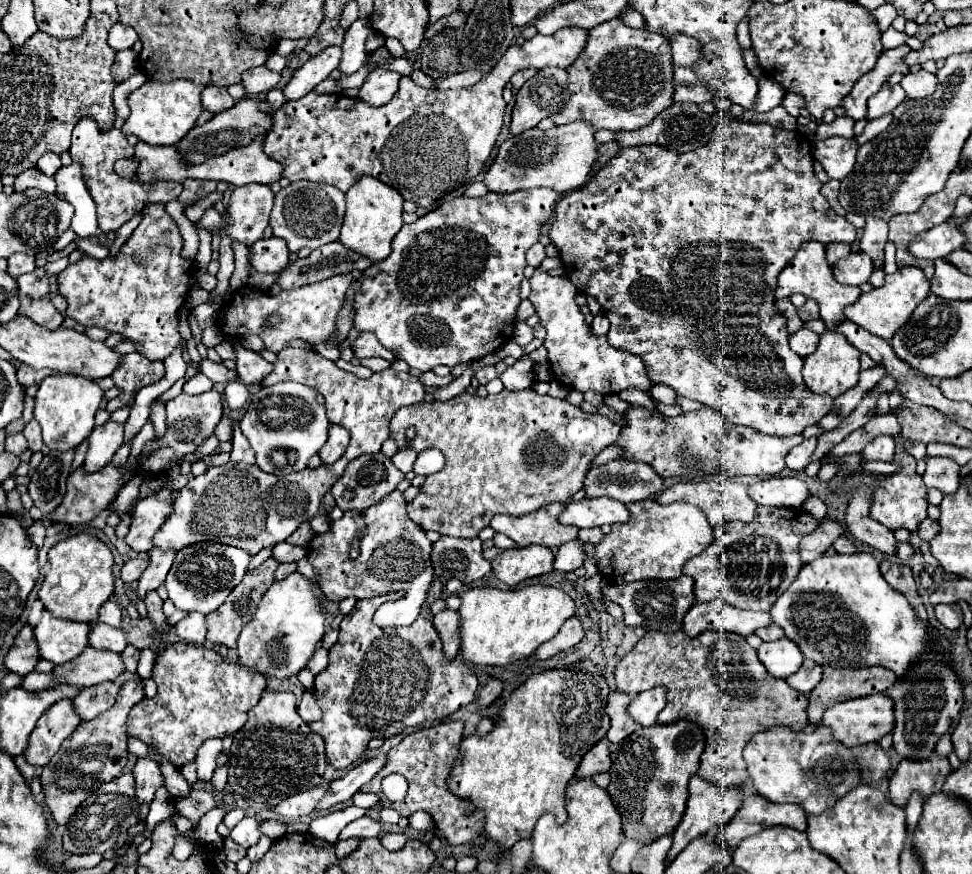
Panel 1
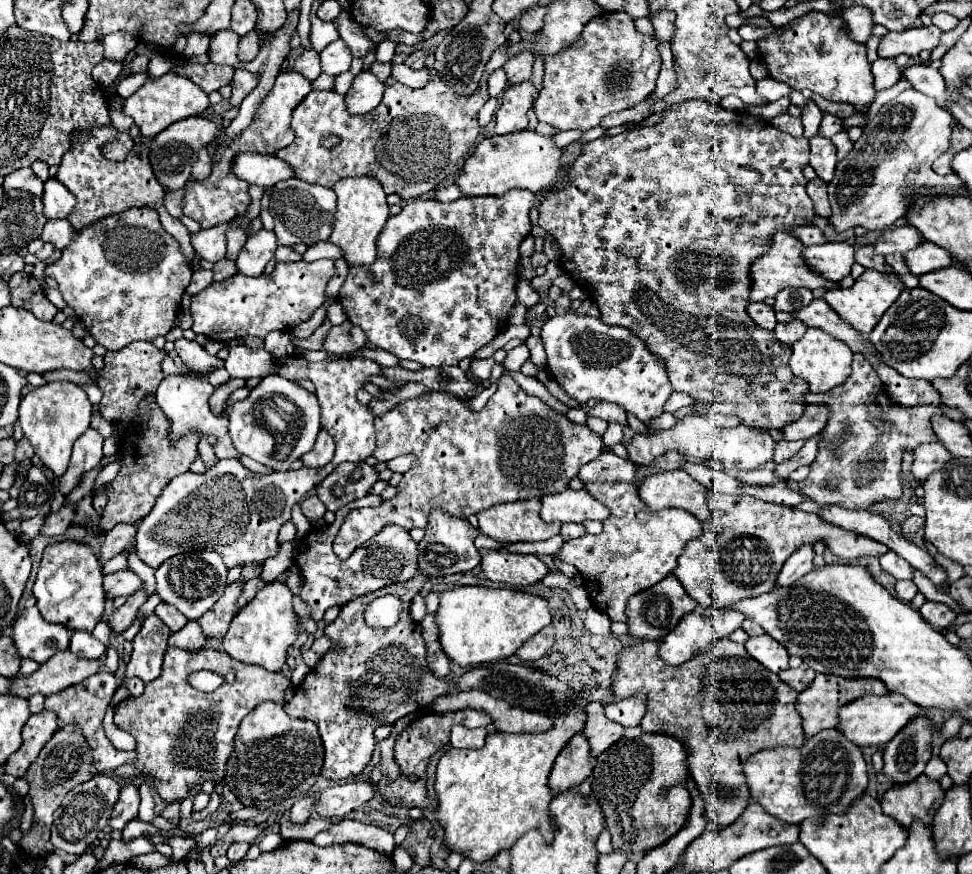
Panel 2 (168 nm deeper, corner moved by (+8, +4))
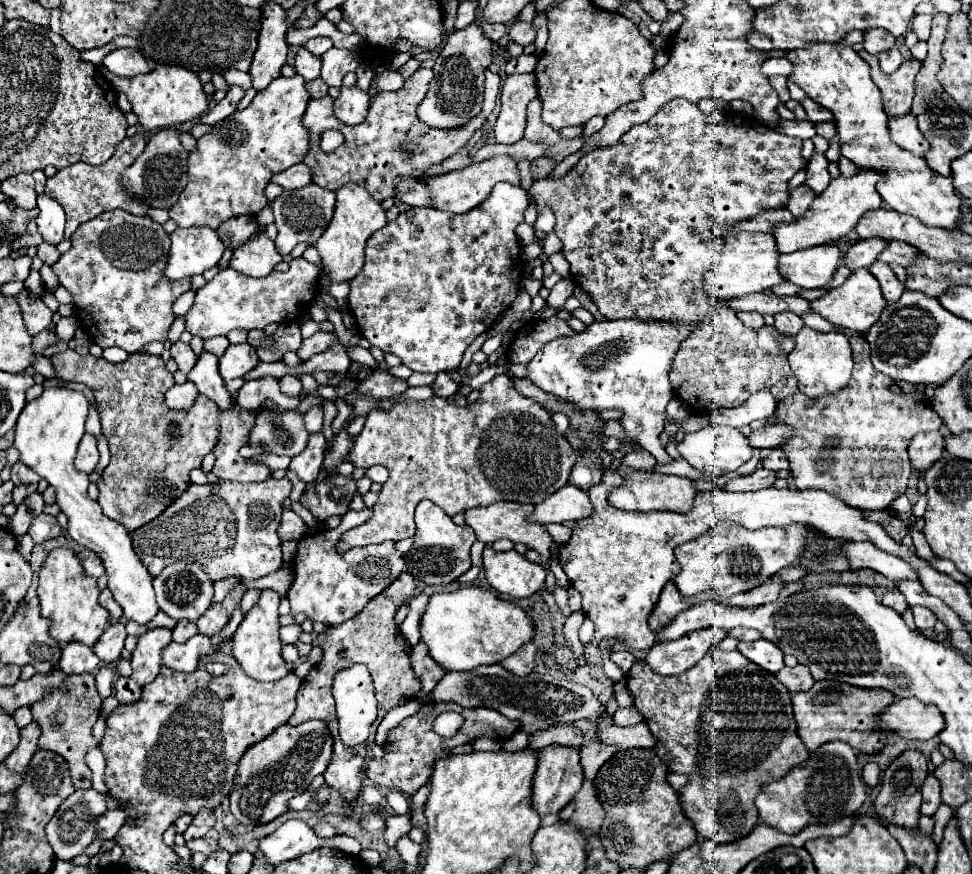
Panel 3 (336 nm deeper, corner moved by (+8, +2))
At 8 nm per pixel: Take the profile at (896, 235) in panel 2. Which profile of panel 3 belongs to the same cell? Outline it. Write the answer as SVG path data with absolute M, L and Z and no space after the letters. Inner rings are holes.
M865 239L865 241L857 241L843 257L843 263L849 269L861 269L861 267L869 267L871 263L877 261L879 253L885 251L889 245L889 241L885 239Z

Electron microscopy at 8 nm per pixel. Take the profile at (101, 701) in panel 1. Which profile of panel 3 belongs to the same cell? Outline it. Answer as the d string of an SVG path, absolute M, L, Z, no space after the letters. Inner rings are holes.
M85 673L85 675L69 675L67 685L63 685L63 689L55 689L43 701L37 701L31 705L33 719L41 725L39 747L55 751L69 761L75 789L91 787L91 769L85 763L85 755L87 755L87 751L97 747L91 729L93 729L95 721L99 719L101 703L103 703L103 699L95 687L95 675Z

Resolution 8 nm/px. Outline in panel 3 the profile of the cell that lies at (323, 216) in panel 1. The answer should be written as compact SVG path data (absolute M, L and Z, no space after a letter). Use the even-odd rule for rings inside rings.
M305 185L301 189L287 189L283 191L273 203L273 215L275 215L275 225L279 229L279 235L275 239L275 247L281 255L289 255L291 249L297 243L307 243L315 245L317 239L323 235L323 231L329 227L333 209L335 209L335 193L321 189L319 185Z

